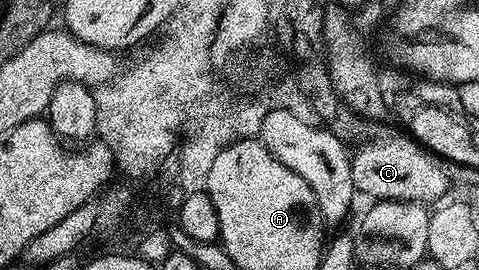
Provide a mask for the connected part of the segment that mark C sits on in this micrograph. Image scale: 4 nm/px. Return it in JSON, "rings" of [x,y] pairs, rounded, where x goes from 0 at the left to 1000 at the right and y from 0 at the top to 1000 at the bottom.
{"rings":[[[820,496],[814,511],[787,511],[781,526],[758,530],[747,556],[739,552],[733,570],[737,685],[756,722],[779,741],[906,756],[942,685],[939,648],[931,633],[927,644],[910,615],[912,600],[894,556],[873,537],[860,507],[843,507]]]}

